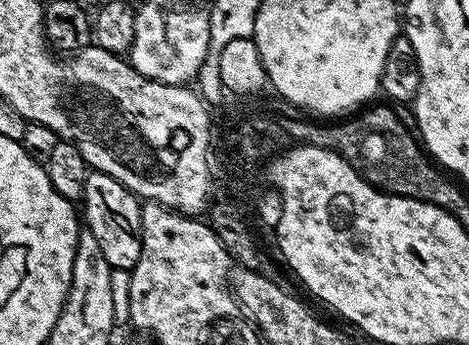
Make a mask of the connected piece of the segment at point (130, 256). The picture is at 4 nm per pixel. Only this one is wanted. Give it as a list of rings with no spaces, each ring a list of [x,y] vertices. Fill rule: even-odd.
[[[91,171],[84,182],[84,194],[80,201],[81,207],[86,207],[84,220],[88,223],[88,231],[96,234],[96,243],[108,258],[111,269],[134,268],[140,258],[142,249],[142,204],[139,197],[126,189],[103,172]]]

